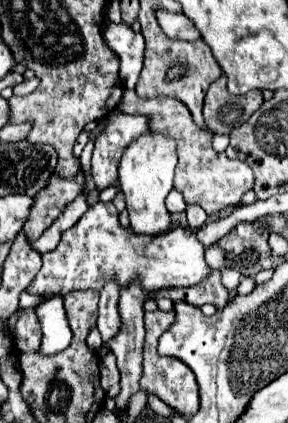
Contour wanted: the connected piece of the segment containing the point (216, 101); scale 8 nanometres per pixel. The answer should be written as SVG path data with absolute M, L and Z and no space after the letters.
M223 74L209 86L205 96L203 116L205 126L215 134L229 134L235 126L243 124L251 118L251 114L263 104L263 96L259 90L251 90L241 96L233 96L227 92L227 76Z

